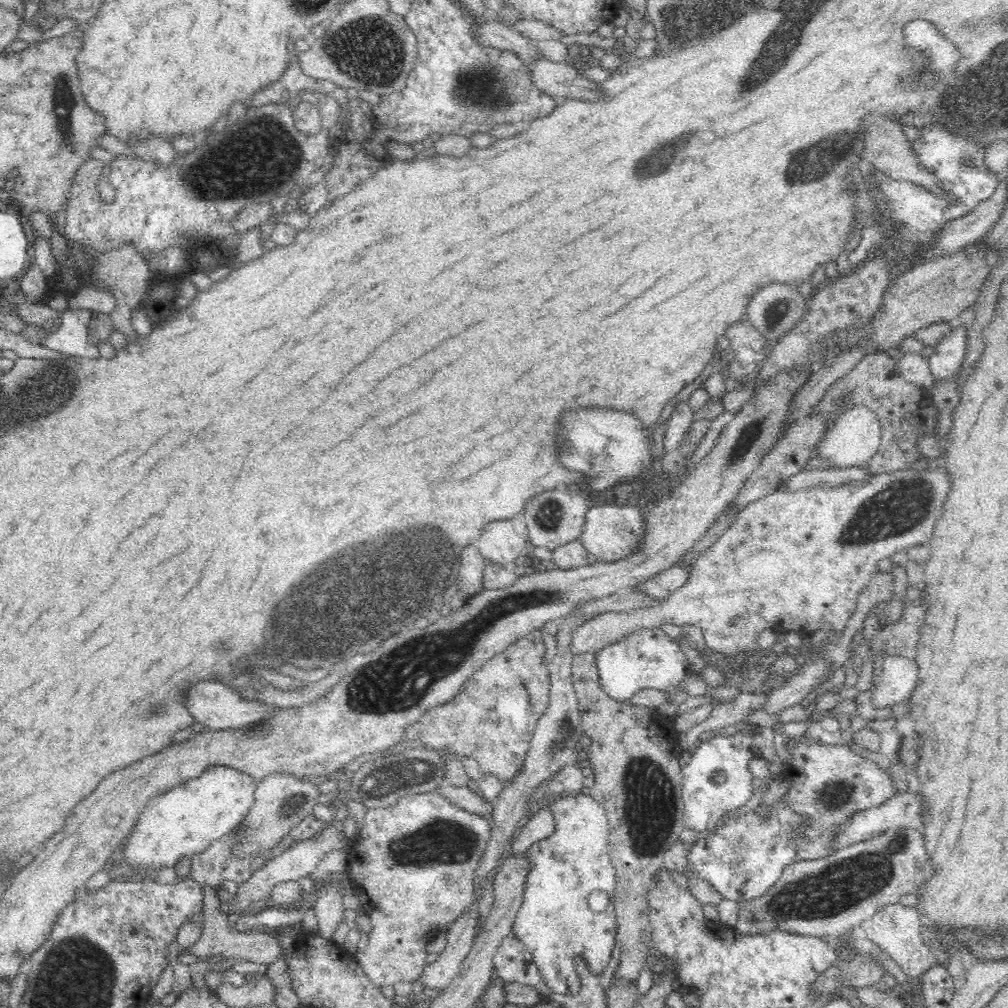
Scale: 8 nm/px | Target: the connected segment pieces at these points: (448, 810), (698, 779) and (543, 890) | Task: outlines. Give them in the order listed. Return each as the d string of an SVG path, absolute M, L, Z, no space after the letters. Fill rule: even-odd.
M437 790L403 796L389 808L370 808L364 821L364 828L349 841L346 874L359 893L361 911L372 923L366 948L357 950L356 960L372 984L382 990L397 982L418 981L429 960L426 944L473 903L476 867L491 839L492 823L490 816L462 810Z
M743 725L730 729L726 734L720 734L708 742L701 742L695 749L690 762L682 768L684 777L682 784L682 800L684 803L685 829L692 835L704 835L718 828L719 823L729 812L736 811L752 798L752 780L756 780L748 764L757 757L753 737L755 732L739 732L740 729L758 730L756 725Z
M580 792L557 795L545 803L555 817L556 827L552 836L532 843L524 854L530 870L512 934L531 952L548 988L558 994L575 995L581 987L574 967L576 958L582 958L590 971L600 976L612 958L617 937L612 902L616 871L608 852L608 816L597 800ZM594 890L606 892L611 901L602 912L592 911L588 905L588 896Z

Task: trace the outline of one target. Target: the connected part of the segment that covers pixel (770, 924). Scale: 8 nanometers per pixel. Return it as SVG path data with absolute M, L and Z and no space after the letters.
M890 829L880 836L856 842L848 848L834 851L816 860L799 860L786 866L776 884L766 894L754 900L738 900L738 920L734 927L740 934L758 934L780 929L796 935L822 937L844 935L858 930L864 922L876 914L880 906L898 902L904 894L916 893L934 874L933 864L925 847L923 829Z

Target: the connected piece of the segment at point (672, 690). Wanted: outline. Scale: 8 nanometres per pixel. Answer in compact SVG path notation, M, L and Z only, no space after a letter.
M660 627L638 628L636 632L620 638L602 650L596 652L596 667L598 667L602 689L616 701L628 702L640 690L662 690L669 693L669 702L674 701L677 707L684 703L690 695L682 689L682 682L690 678L690 668L682 648L688 648L689 642L681 633L681 646L666 635Z

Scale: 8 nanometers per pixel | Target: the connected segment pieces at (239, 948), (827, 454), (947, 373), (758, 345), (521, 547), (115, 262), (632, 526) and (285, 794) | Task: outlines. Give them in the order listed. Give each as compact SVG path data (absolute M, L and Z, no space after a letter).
M204 888L203 929L202 934L191 948L186 949L186 953L195 954L202 959L218 957L230 961L256 962L257 964L274 964L278 957L279 945L274 937L269 936L264 929L256 929L245 933L232 930L226 920L220 920L221 914L217 912L218 898L214 888Z
M854 406L834 420L832 428L823 434L813 454L826 459L832 468L862 467L877 453L880 443L881 428L876 413L867 406Z
M956 322L954 330L933 348L933 353L929 356L929 368L934 376L934 384L951 379L961 370L968 332L969 330Z
M745 319L728 326L726 338L730 341L726 371L736 380L753 376L767 358L767 339Z
M510 520L486 524L475 544L487 561L512 567L526 550L528 539L519 536Z
M122 243L118 248L102 254L96 258L92 267L92 274L101 282L107 284L107 288L115 297L115 309L109 314L113 320L113 326L119 332L124 333L129 340L135 340L137 333L131 326L131 312L139 307L150 286L152 272L148 268L145 258L140 255L132 244Z
M614 502L589 508L582 530L577 539L582 546L596 556L598 561L616 562L626 558L640 546L640 538L644 536L645 509L630 505L618 506Z
M274 773L266 778L263 778L256 787L254 792L254 804L249 810L248 815L243 819L242 824L237 826L236 845L234 846L234 853L238 857L255 857L268 849L274 848L288 833L292 832L304 818L313 815L313 809L319 801L323 800L318 785L313 784L310 778L298 778L290 773Z

